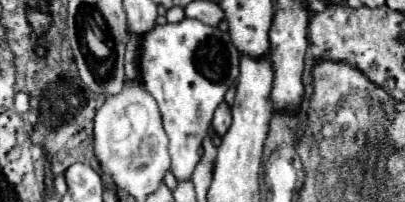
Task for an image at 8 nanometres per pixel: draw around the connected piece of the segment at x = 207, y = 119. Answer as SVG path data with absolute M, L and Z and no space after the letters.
M185 18L177 24L155 26L143 38L141 56L141 76L147 92L157 100L163 126L169 136L171 172L177 182L191 180L191 174L201 160L199 148L211 126L213 112L223 102L227 88L239 76L241 54L231 44L227 32L215 26L207 26L199 20Z

